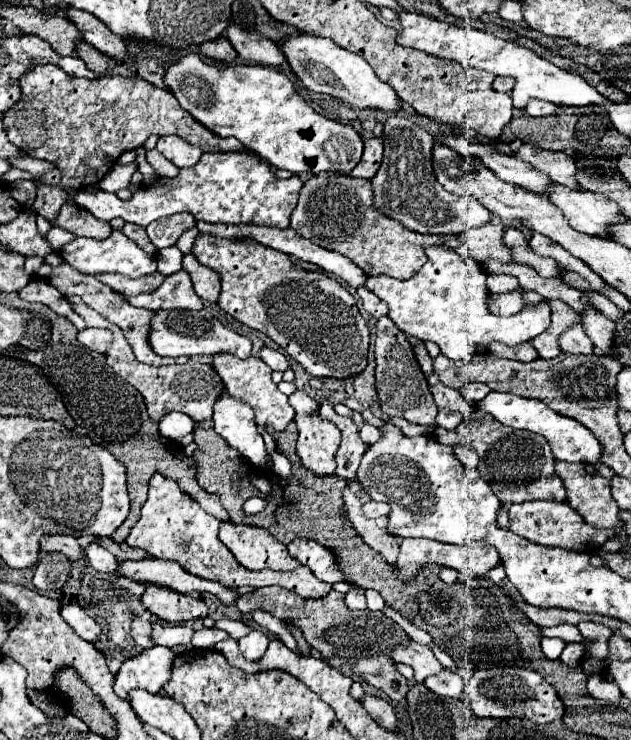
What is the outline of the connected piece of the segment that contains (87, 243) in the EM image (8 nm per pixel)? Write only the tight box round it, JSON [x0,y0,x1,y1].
[60,232,157,279]

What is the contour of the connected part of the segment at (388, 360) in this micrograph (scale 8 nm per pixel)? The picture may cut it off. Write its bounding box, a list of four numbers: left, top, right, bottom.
[374,316,438,428]

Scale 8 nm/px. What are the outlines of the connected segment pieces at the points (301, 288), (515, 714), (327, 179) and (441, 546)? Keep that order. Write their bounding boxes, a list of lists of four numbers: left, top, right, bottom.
[[192,234,370,378],[466,668,564,724],[292,174,448,280],[396,538,500,580]]

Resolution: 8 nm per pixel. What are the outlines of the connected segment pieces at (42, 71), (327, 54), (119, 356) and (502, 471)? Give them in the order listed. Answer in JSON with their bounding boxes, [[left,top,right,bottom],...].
[[4,64,252,222],[282,34,402,112],[66,296,224,422],[434,406,566,504]]

